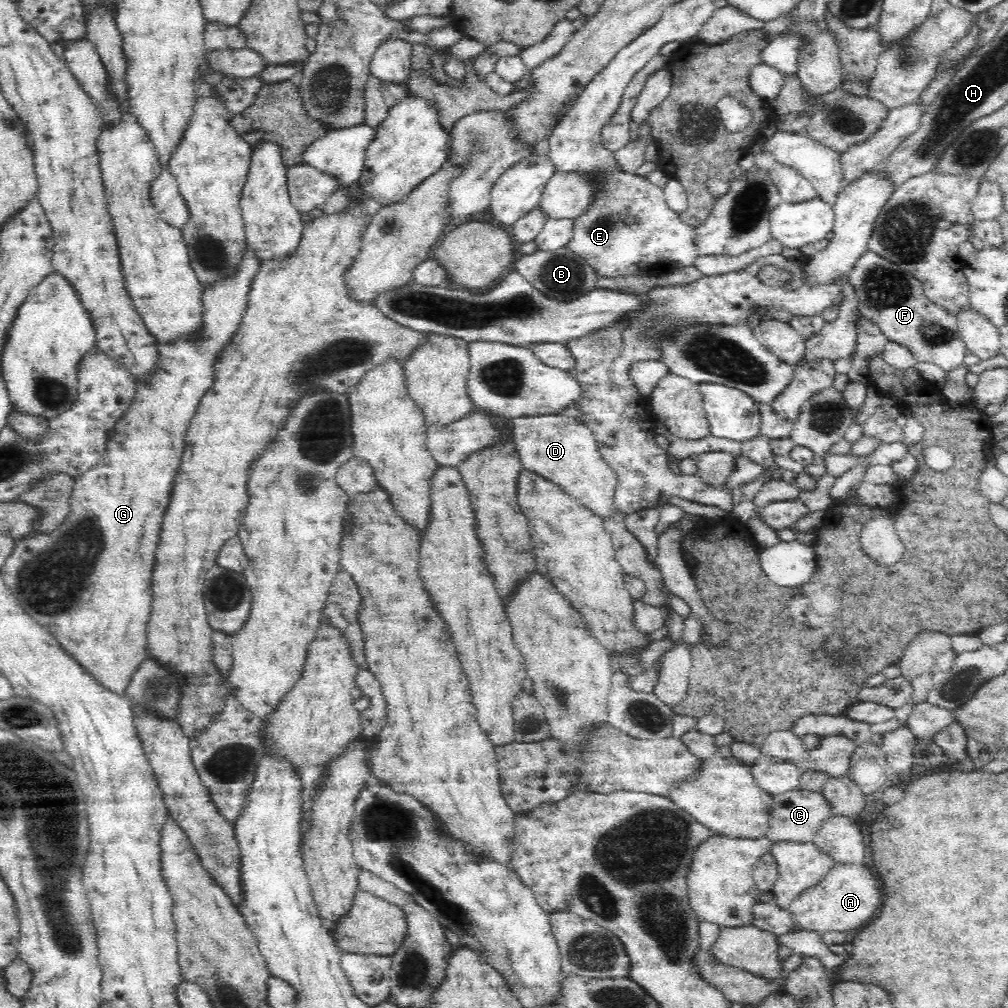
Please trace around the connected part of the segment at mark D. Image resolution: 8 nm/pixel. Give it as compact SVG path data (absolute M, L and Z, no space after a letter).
M552 414L544 416L522 416L512 418L513 435L511 440L524 470L535 472L538 476L559 486L568 496L575 498L584 508L592 511L599 518L612 518L616 514L614 503L617 476L612 467L604 460L598 450L592 431L585 427L578 417Z

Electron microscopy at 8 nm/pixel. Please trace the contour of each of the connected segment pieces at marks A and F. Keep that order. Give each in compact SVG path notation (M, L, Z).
M836 863L830 871L819 884L808 888L792 900L789 911L799 928L821 933L844 931L852 933L852 928L862 926L880 908L882 904L880 884L874 872L864 864Z
M868 249L854 265L854 269L848 277L848 284L856 291L858 300L857 316L860 322L870 320L870 323L892 343L903 346L912 354L917 362L932 362L943 368L945 372L962 366L967 348L958 333L957 317L948 314L944 309L938 307L926 298L924 288L920 280L906 273L900 265L894 264L878 253Z

